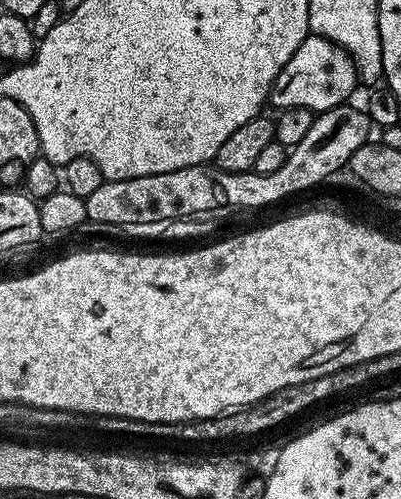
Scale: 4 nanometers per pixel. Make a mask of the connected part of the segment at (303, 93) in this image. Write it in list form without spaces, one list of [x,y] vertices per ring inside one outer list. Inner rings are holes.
[[[307,35],[304,43],[296,47],[296,55],[292,55],[288,63],[284,63],[280,75],[276,75],[276,79],[270,84],[268,101],[278,111],[304,107],[317,115],[337,105],[347,104],[357,85],[360,85],[358,69],[348,51],[323,37]]]

